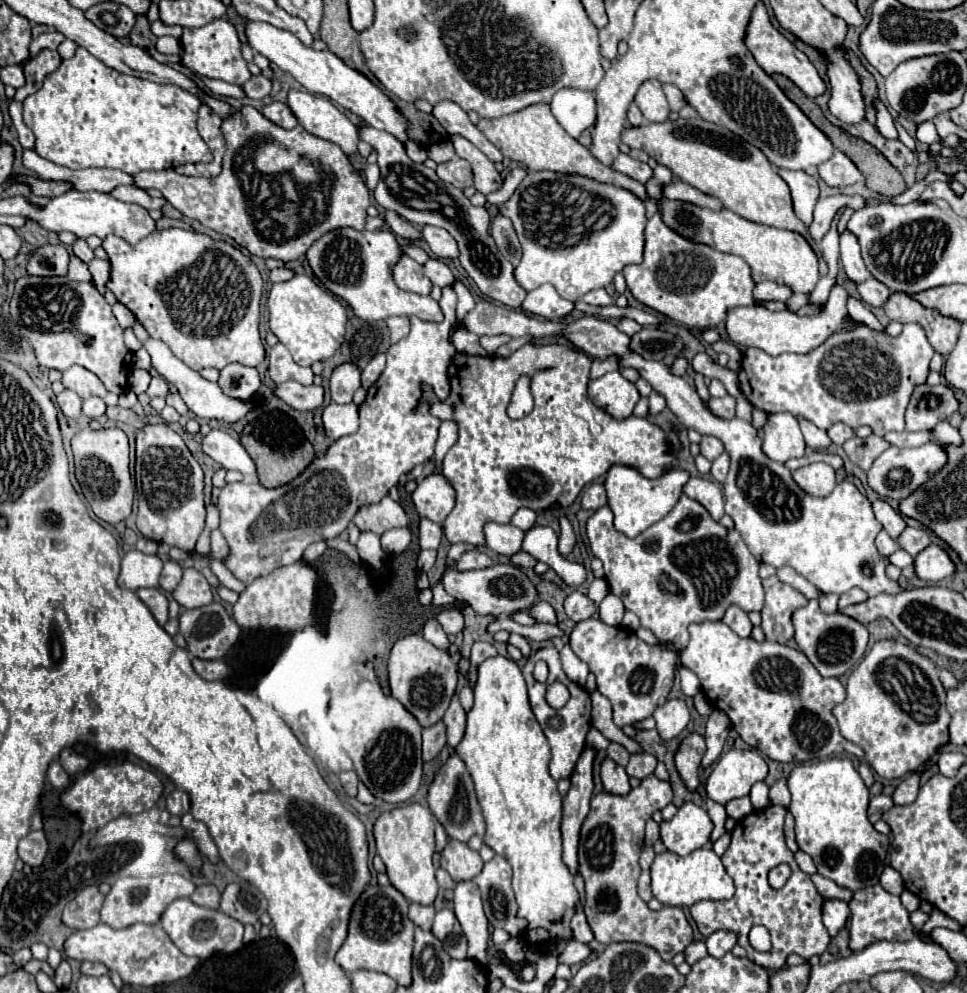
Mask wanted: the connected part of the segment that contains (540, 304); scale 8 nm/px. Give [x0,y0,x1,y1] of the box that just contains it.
[521,285,573,319]

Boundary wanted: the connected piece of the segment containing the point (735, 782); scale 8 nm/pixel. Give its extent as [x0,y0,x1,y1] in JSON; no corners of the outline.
[705,749,767,805]

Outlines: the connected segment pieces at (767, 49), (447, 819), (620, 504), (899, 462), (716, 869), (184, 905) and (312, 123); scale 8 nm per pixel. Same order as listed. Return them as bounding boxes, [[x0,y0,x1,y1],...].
[[745,1,825,97],[427,755,485,841],[605,465,689,537],[867,441,947,501],[651,847,735,907],[161,899,243,959],[287,89,357,155]]

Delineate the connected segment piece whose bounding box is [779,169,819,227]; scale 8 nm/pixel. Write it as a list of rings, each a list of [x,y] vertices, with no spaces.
[[[779,169],[779,175],[791,189],[795,215],[809,227],[811,219],[813,219],[815,203],[819,199],[819,185],[817,185],[815,177],[803,173],[803,171],[789,171],[789,169]]]

